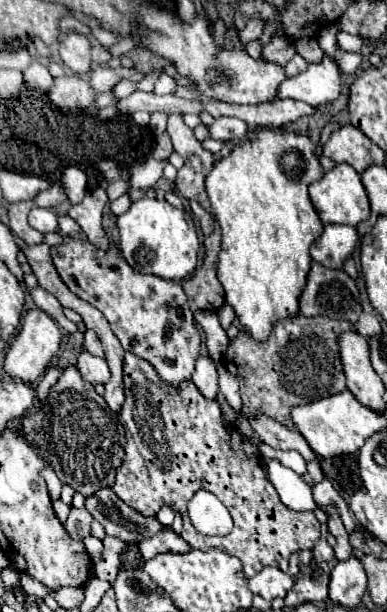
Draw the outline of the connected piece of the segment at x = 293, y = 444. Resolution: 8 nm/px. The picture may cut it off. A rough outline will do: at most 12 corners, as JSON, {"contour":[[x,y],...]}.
{"contour":[[246,416],[260,440],[278,450],[314,452],[298,430],[270,416]]}

